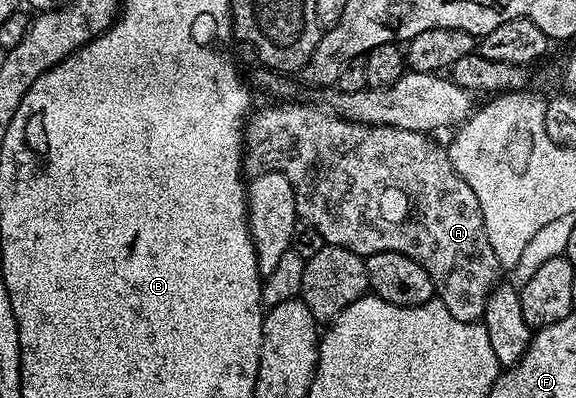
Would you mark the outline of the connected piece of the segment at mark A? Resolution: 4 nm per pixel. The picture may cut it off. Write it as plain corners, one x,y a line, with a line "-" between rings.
285,101
280,106
268,106
265,110
257,109
255,113
247,119
244,132
244,172
245,175
255,176
266,172
282,172
286,180
294,188
294,200
296,201
296,217
303,225
318,228
318,232
329,246
341,246
350,252
367,256
378,252
398,252
410,256
430,276
430,280
436,286
435,297
454,316
463,322
480,322
484,316
486,300
490,292
498,284
496,278
502,274
500,261
494,256
494,248
490,248
490,240
486,240
486,228
482,220
482,208
478,204
478,196
474,196
470,184
458,176
458,172
452,166
452,161
448,159
448,151
443,145
431,142
427,133
419,130
399,130
393,126
367,126
361,122
351,122
349,118
341,118
335,112
327,109
319,110
316,106
303,106
300,102

